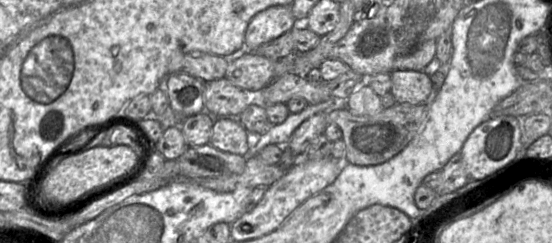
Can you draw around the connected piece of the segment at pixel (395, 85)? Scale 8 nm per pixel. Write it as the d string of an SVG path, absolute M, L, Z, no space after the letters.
M393 70L390 77L390 93L396 103L419 105L427 101L432 82L423 71Z

